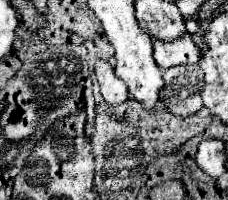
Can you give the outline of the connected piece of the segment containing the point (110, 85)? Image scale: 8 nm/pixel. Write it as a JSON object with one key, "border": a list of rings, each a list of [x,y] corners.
{"border":[[[98,61],[96,67],[94,67],[94,73],[96,73],[100,93],[102,93],[106,103],[120,105],[120,103],[124,103],[128,99],[128,89],[126,89],[124,81],[114,75],[114,69],[112,69],[112,65],[108,61]]]}

